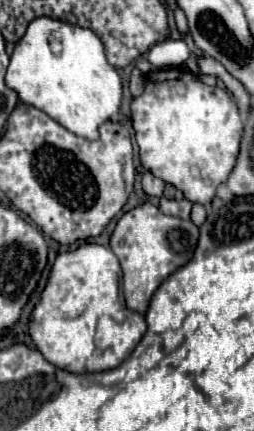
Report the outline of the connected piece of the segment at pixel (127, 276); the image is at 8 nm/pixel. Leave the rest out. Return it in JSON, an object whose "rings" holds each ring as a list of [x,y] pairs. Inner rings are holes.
{"rings":[[[145,203],[125,213],[111,235],[111,251],[119,257],[123,269],[123,295],[127,307],[137,313],[147,313],[149,301],[159,285],[179,267],[187,265],[199,241],[199,227],[193,221],[163,215],[155,205]]]}

